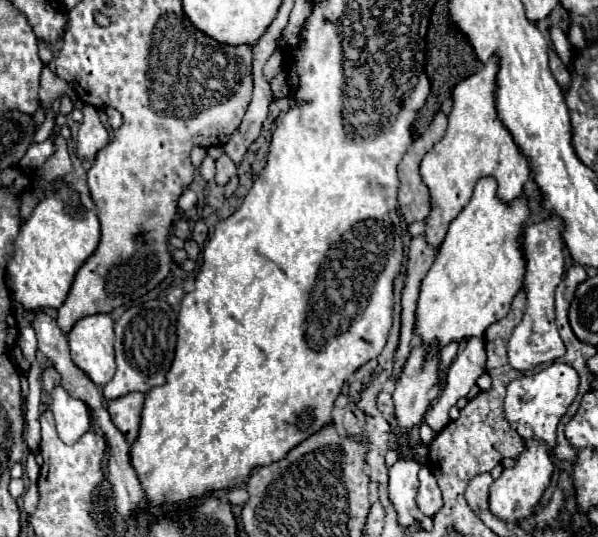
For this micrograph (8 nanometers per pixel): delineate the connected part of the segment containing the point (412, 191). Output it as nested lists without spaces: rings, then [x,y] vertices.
[[[438,112],[434,116],[434,120],[430,122],[428,130],[412,142],[412,146],[408,148],[408,152],[404,154],[404,158],[398,166],[398,174],[400,174],[400,194],[398,194],[400,214],[404,216],[404,220],[408,224],[426,220],[426,216],[432,210],[430,190],[422,182],[418,168],[420,168],[422,156],[446,134],[446,126],[448,126],[448,116],[444,112]]]

